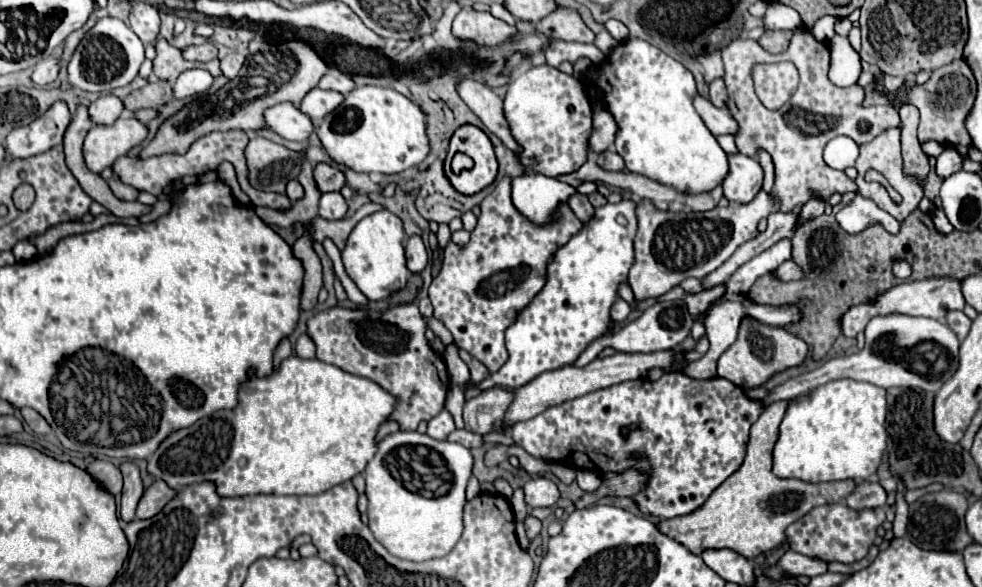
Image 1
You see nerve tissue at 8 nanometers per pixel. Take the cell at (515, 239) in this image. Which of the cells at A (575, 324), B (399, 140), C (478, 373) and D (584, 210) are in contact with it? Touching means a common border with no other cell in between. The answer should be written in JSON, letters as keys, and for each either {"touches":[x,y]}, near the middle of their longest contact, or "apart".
{"A":{"touches":[530,301]},"B":"apart","C":{"touches":[476,358]},"D":{"touches":[573,212]}}

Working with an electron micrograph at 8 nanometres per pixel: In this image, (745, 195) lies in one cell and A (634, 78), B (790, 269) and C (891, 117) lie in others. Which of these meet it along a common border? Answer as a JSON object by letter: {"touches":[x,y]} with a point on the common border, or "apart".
{"A":{"touches":[728,170]},"B":"apart","C":{"touches":[745,154]}}

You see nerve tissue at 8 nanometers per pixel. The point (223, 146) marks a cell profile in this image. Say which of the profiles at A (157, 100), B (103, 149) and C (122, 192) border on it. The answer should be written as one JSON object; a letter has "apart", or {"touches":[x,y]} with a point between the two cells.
{"A":"apart","B":{"touches":[117,159]},"C":{"touches":[126,184]}}

